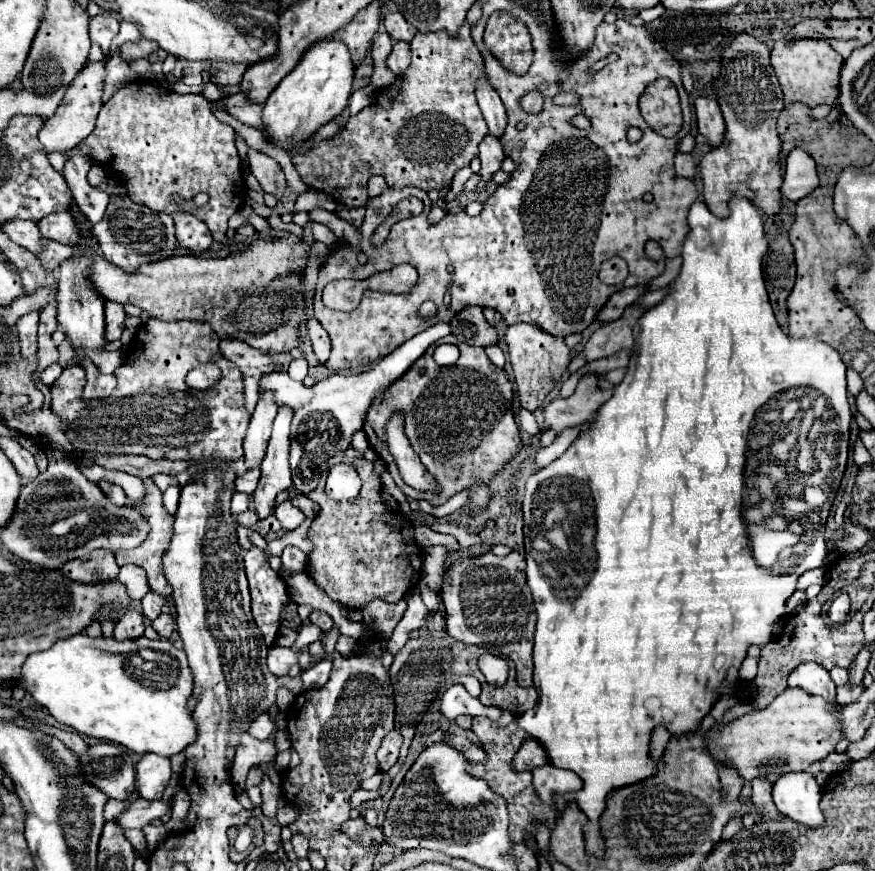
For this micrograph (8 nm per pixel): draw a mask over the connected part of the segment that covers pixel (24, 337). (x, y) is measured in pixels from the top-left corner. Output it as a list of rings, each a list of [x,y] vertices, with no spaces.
[[[31,311],[17,321],[19,345],[21,345],[23,357],[29,357],[29,355],[37,353],[37,323],[39,323],[37,311]]]

